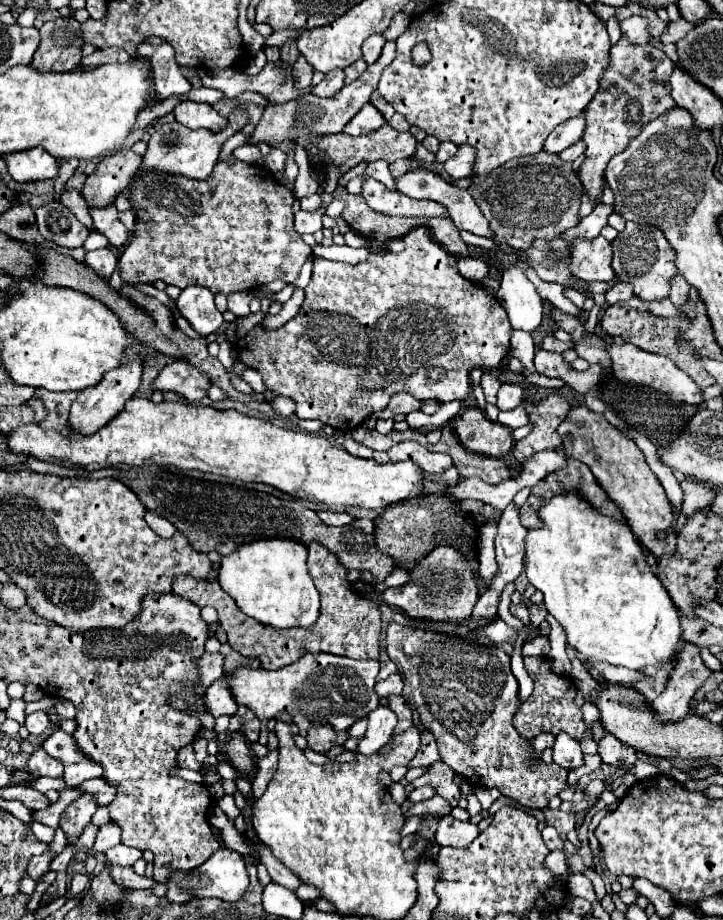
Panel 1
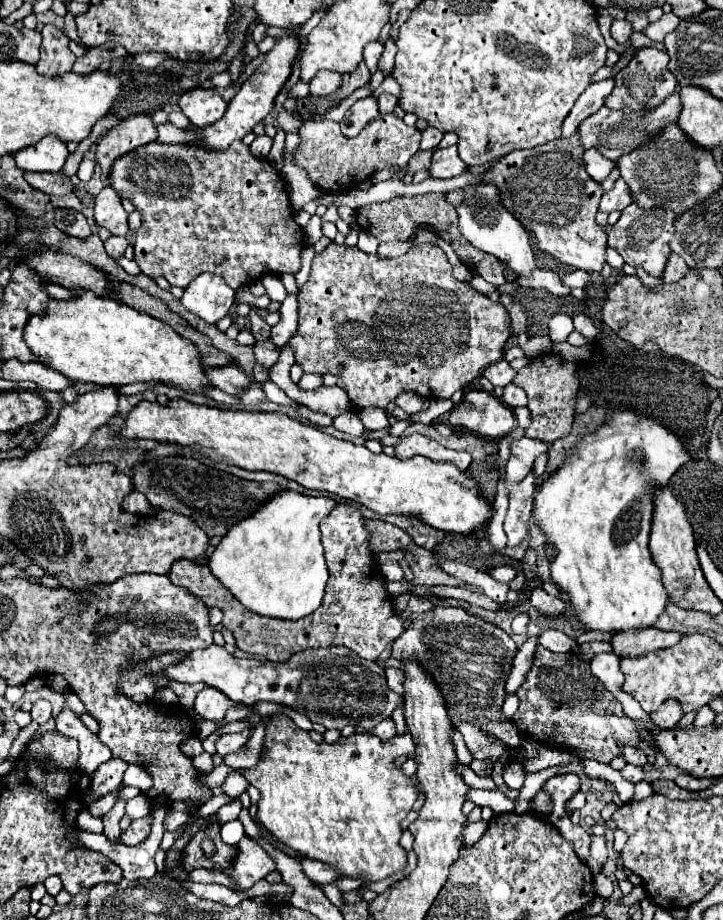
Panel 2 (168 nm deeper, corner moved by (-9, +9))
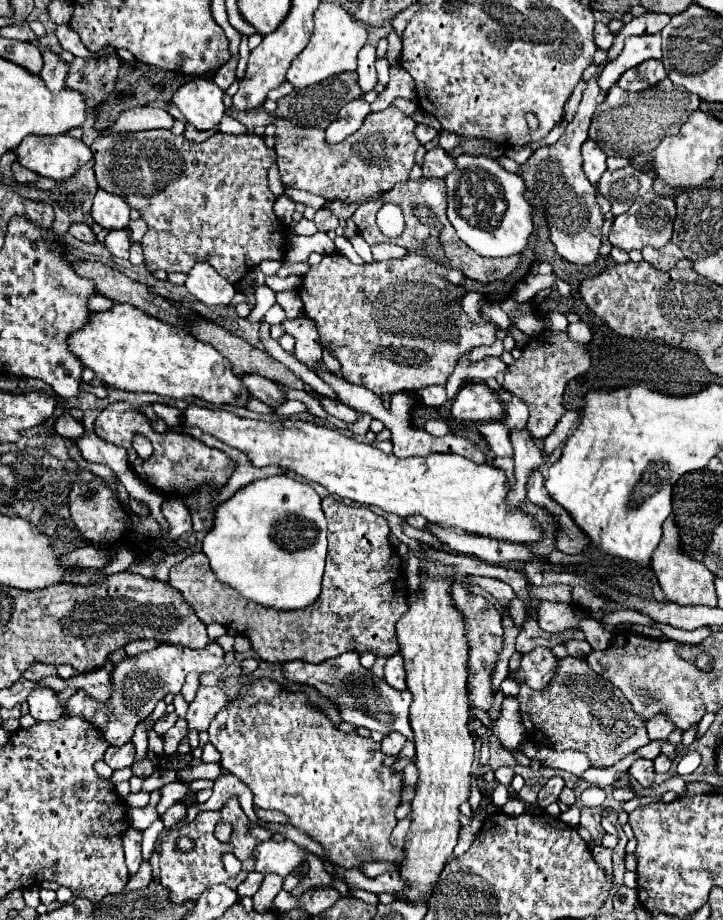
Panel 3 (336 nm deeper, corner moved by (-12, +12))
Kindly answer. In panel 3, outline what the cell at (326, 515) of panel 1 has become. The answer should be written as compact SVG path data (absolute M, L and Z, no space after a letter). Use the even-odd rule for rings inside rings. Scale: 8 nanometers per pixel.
M270 476L270 478L254 480L254 482L246 484L244 488L240 488L226 502L222 502L220 508L216 508L216 524L204 536L202 552L208 556L212 572L218 576L218 580L222 580L224 584L228 584L234 590L238 590L244 598L254 600L254 602L258 602L262 606L276 608L276 610L298 610L298 608L306 608L306 606L310 606L320 596L320 584L322 584L324 560L326 560L326 518L324 518L324 512L320 508L320 496L314 492L314 488L310 484L304 484L304 482L294 480L290 476Z

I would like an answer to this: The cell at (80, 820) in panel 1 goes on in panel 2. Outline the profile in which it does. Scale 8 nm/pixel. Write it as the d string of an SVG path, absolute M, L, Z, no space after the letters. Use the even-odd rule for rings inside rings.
M109 759L101 767L97 767L97 771L91 775L89 793L83 795L83 805L87 807L89 803L93 803L93 801L109 795L111 791L119 789L125 769L127 769L127 763L121 759Z

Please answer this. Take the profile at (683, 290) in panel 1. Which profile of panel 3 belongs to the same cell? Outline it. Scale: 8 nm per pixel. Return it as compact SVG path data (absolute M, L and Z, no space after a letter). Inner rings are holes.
M668 242L664 248L642 248L640 252L648 264L652 264L654 268L658 268L662 272L668 272L678 260L684 258L680 248L672 242Z

